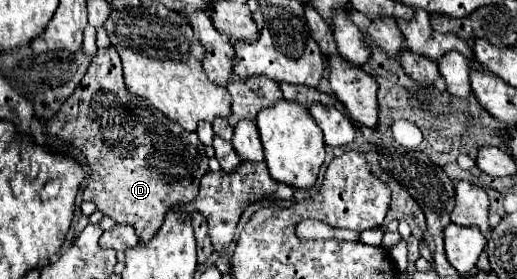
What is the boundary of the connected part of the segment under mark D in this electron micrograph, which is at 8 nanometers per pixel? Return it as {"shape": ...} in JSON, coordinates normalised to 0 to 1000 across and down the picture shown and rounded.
{"shape":[[[221,168],[190,176],[151,319],[93,434],[93,477],[120,491],[128,513],[147,527],[155,556],[162,556],[174,634],[166,634],[159,706],[166,720],[182,720],[186,742],[224,799],[259,806],[271,864],[290,864],[286,849],[309,821],[321,742],[360,735],[379,713],[387,642],[402,613],[402,556],[383,484],[352,462],[344,441],[306,405],[306,391],[290,384],[275,348],[263,348],[244,319],[236,226]]]}

